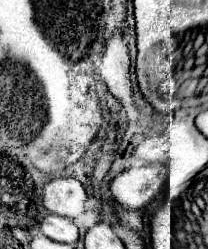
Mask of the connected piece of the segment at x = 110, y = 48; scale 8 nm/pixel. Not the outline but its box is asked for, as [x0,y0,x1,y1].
[100,31,136,119]

